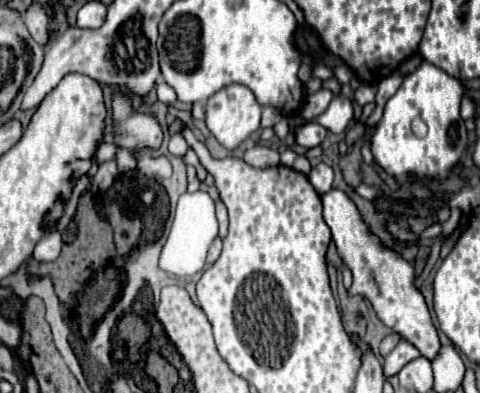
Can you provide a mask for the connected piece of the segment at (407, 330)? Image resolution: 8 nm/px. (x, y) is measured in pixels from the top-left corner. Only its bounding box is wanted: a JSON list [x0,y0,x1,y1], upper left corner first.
[321,189,439,359]

